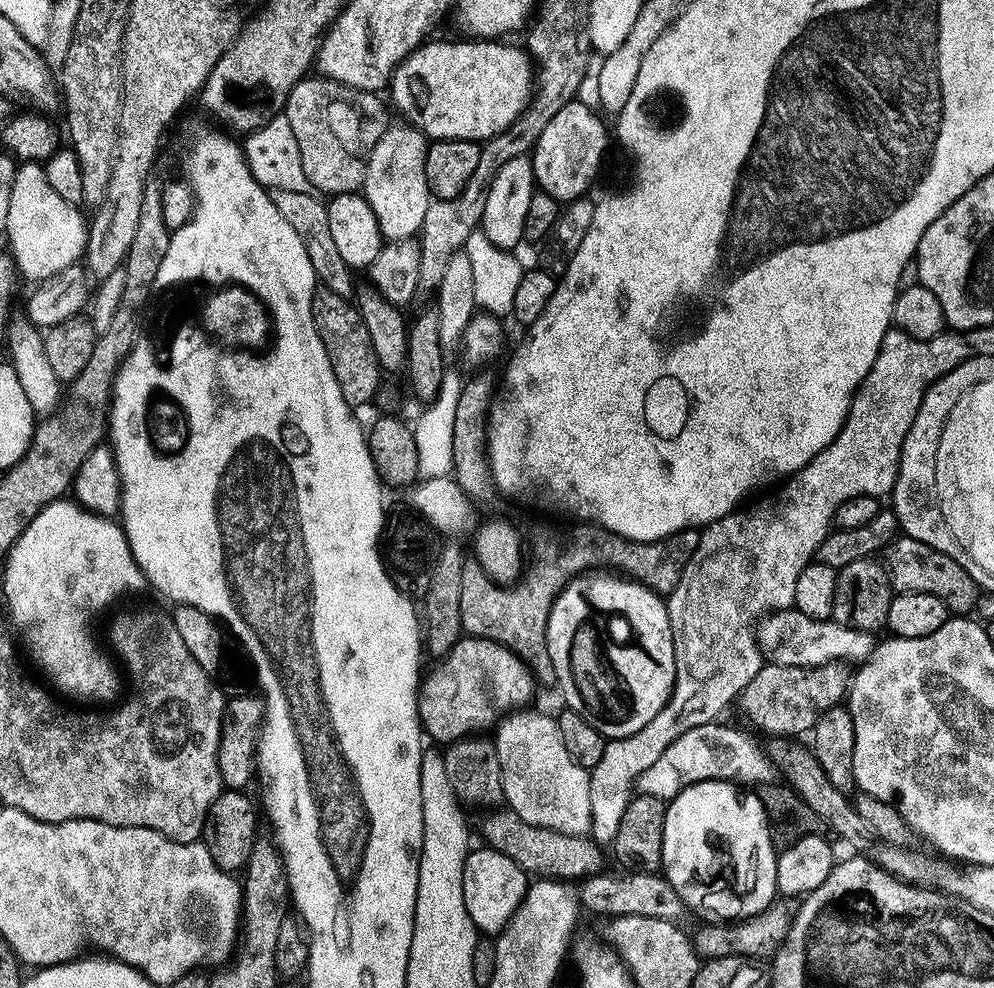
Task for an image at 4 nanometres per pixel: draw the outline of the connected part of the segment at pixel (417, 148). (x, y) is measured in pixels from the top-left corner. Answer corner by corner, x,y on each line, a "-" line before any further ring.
393,123
382,134
382,138
378,138
374,150
368,156
362,185
364,201
370,210
374,210
381,237
388,242
415,237
426,218
430,203
424,169
424,159
428,153
426,137
419,128
399,123

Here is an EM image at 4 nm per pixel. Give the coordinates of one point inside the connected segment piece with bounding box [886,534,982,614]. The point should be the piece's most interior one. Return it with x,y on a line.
913,566

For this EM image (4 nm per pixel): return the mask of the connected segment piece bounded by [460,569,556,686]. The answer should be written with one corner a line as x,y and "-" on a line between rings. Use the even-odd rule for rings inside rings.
464,569
460,590
463,631
469,636
481,636
506,646
524,659
539,683
541,680
549,686
555,685
553,663
546,652
547,616
550,614
553,593
548,593
546,585
527,578
521,579
515,586
501,586
491,580
489,584
476,584
476,588
480,588
480,592
476,592
476,596
468,596
468,572

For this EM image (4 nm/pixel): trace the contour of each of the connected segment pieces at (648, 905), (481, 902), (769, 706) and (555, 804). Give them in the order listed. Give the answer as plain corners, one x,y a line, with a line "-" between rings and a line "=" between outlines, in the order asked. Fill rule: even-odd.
615,871
594,874
577,885
576,900
583,911
614,918
640,916
673,922
680,922
685,915
689,915
690,910
682,902
681,896
661,873
=
487,846
479,847
473,847
469,851
464,863
462,898
466,902
470,918
481,933
499,934
518,910
524,895
528,893
530,876
522,866
518,866
518,862
514,862
514,858
506,858
506,854
=
844,662
820,664
816,668
765,663
740,693
740,712
756,728
776,732
772,734
780,738
800,738
803,732
804,735
811,733
822,713
837,707
847,697
850,683
848,668
849,665
=
517,710
505,716
494,728
507,807
516,812
522,822
562,834
587,837
592,830
589,769
576,765
570,758
552,716
528,711

